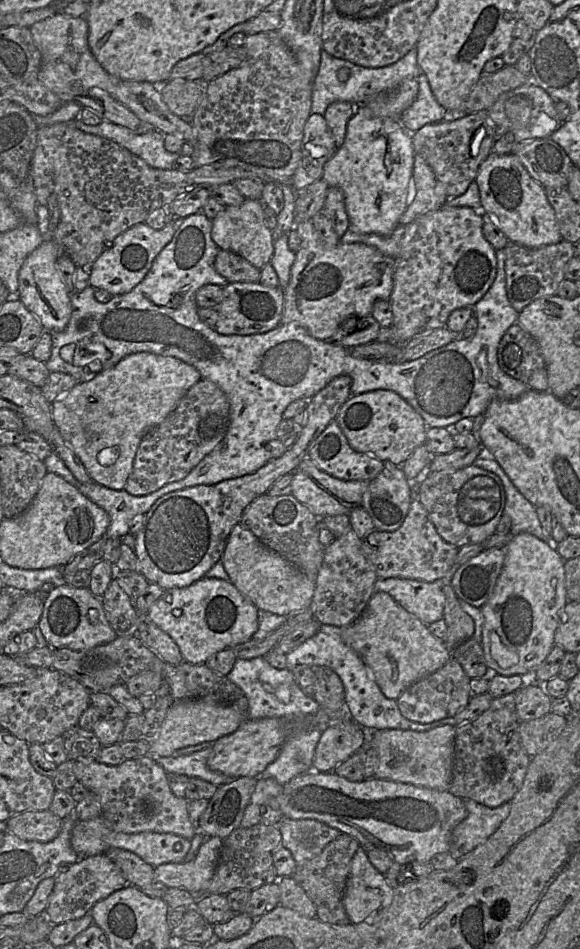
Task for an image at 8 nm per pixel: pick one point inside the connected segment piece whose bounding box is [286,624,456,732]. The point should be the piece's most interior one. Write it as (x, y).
(365, 704)

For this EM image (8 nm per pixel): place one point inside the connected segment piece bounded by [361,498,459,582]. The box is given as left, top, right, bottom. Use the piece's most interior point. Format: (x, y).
(416, 551)

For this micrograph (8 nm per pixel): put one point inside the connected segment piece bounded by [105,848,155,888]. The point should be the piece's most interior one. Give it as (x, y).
(137, 872)

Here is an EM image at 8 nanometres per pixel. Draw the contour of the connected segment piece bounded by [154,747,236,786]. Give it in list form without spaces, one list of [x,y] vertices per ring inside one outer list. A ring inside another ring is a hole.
[[[212,747],[183,756],[154,757],[166,773],[182,774],[187,777],[198,777],[216,786],[226,784],[236,777],[229,777],[211,770],[207,760],[212,753]]]

